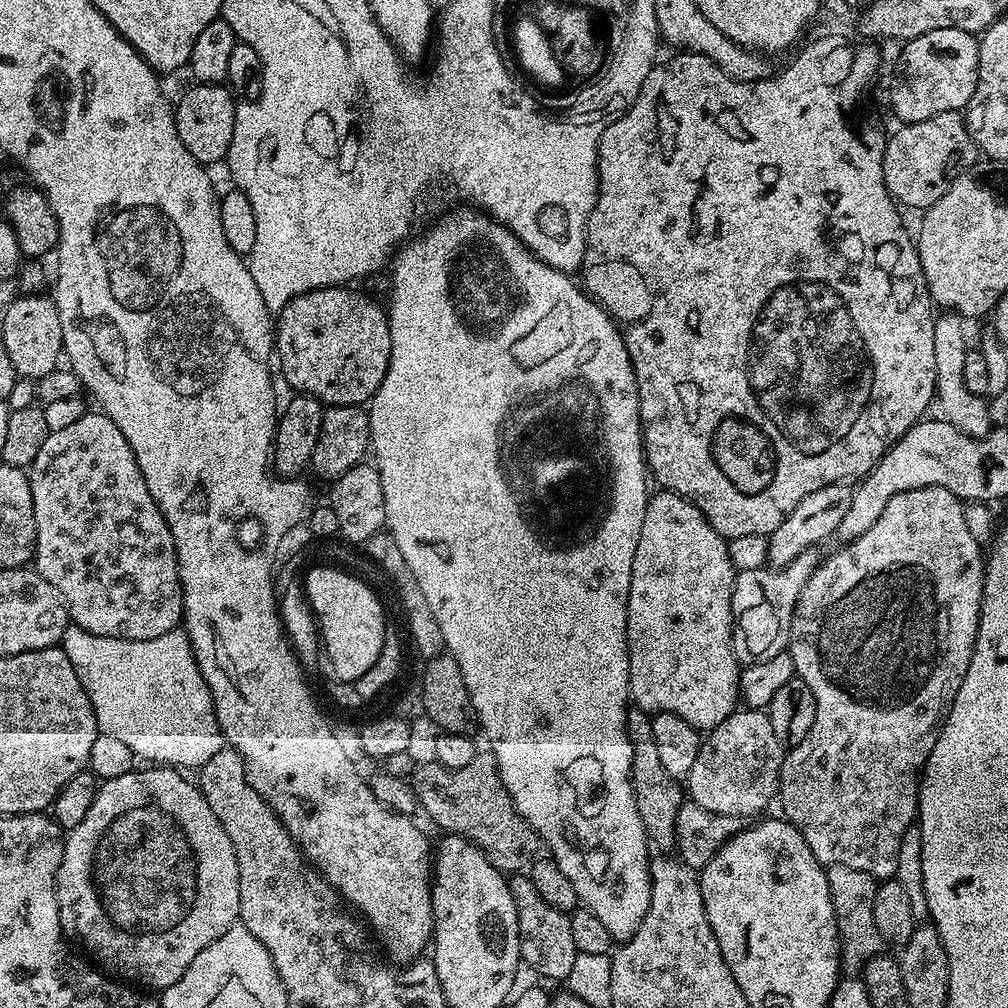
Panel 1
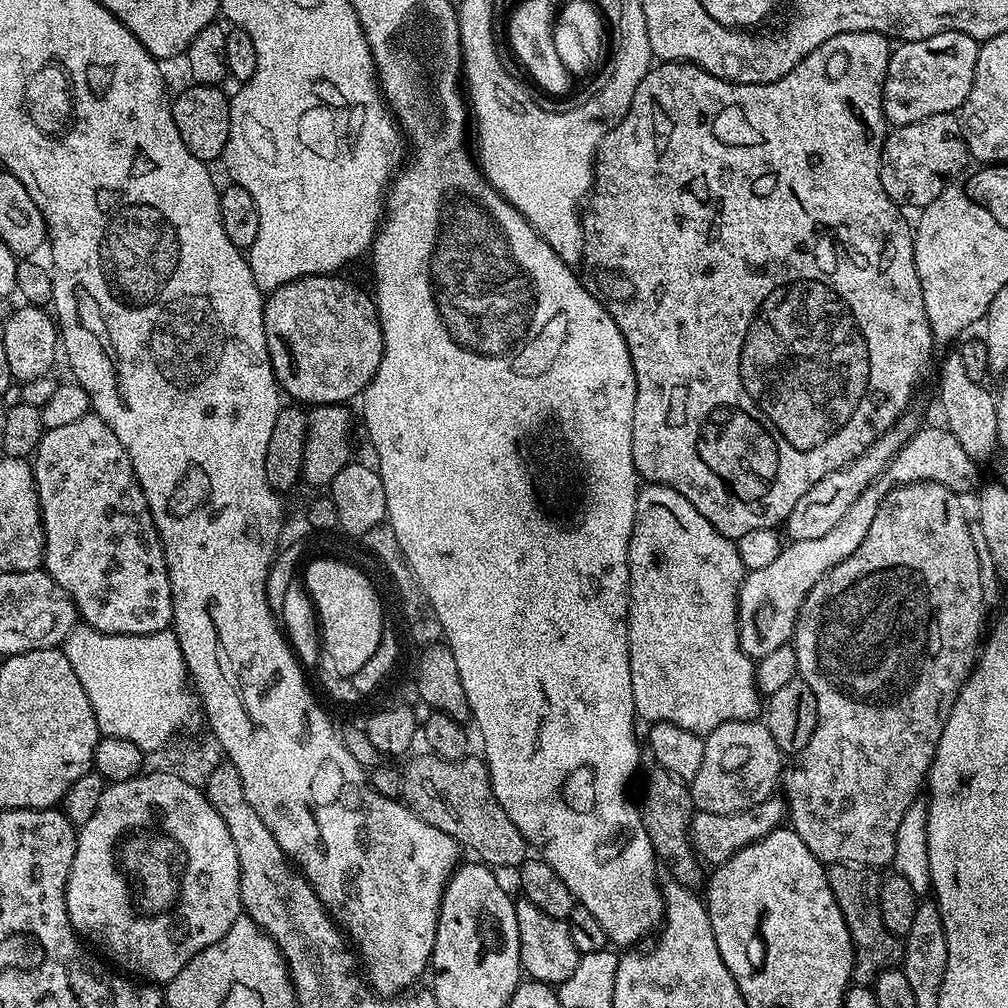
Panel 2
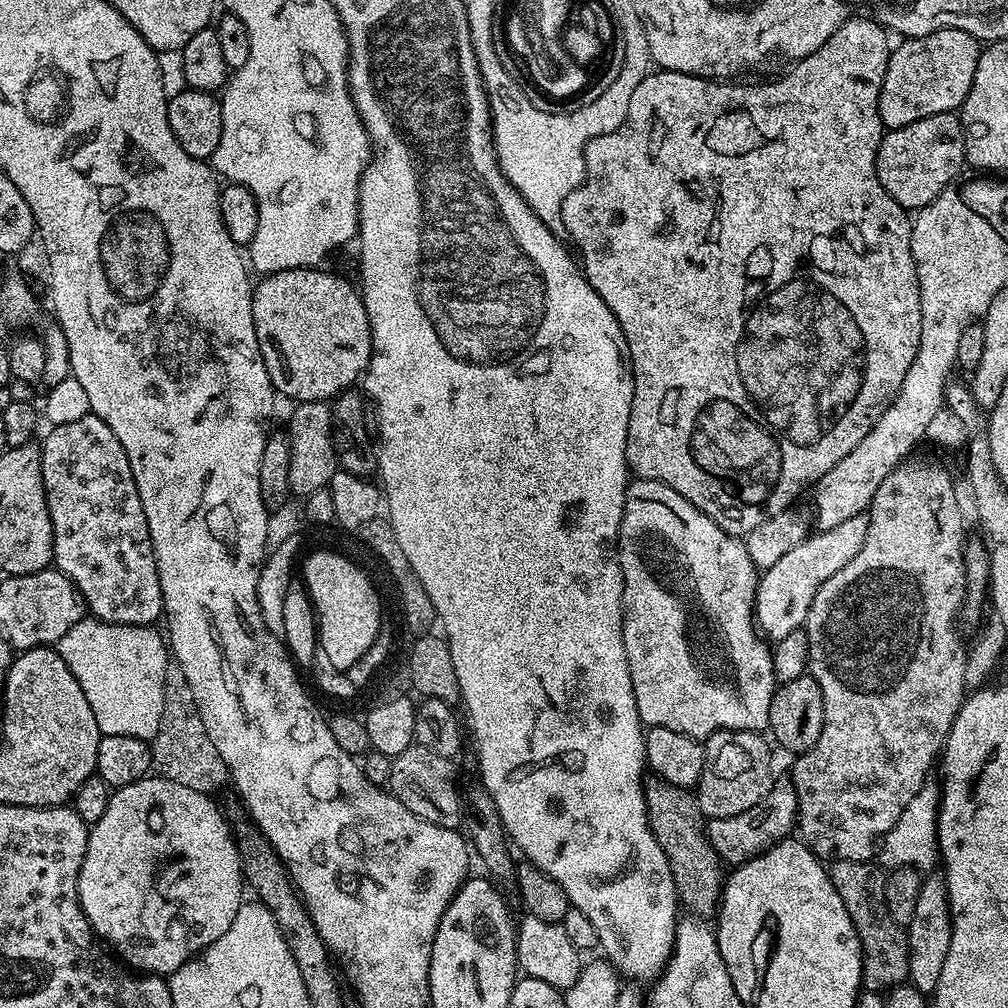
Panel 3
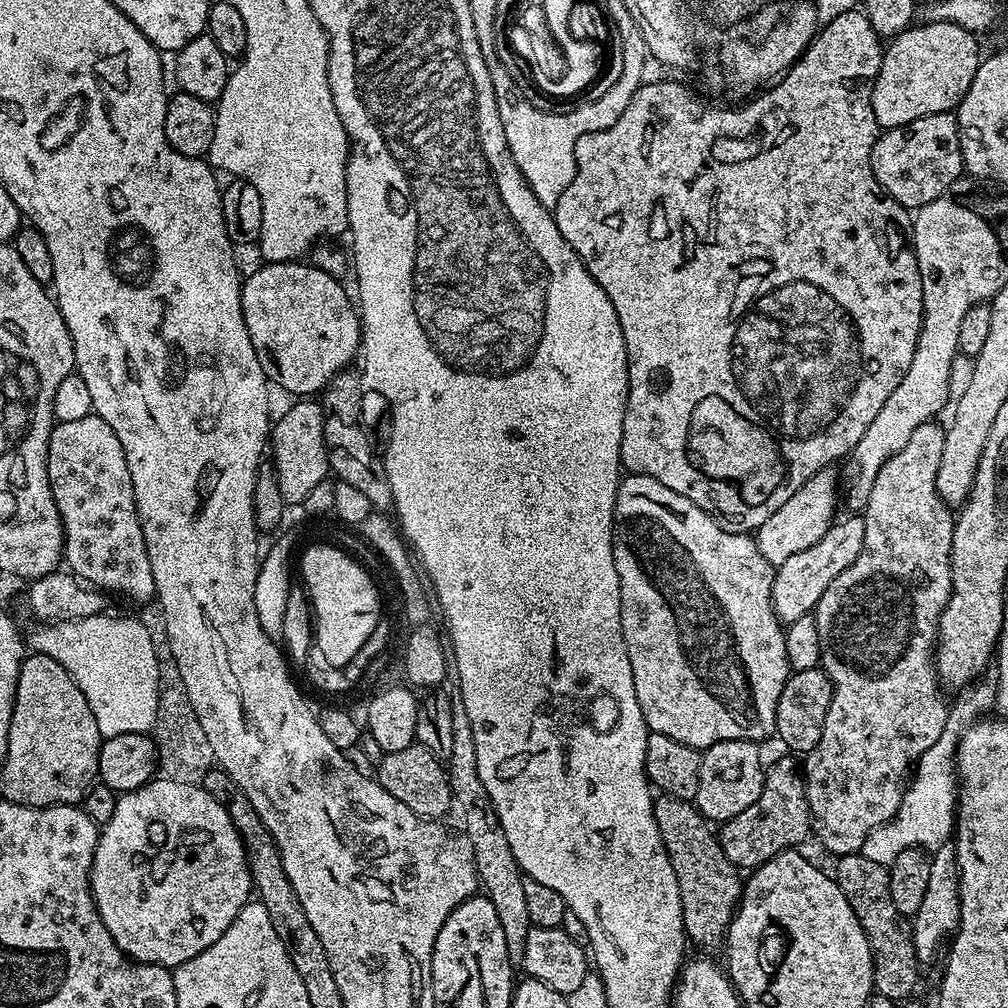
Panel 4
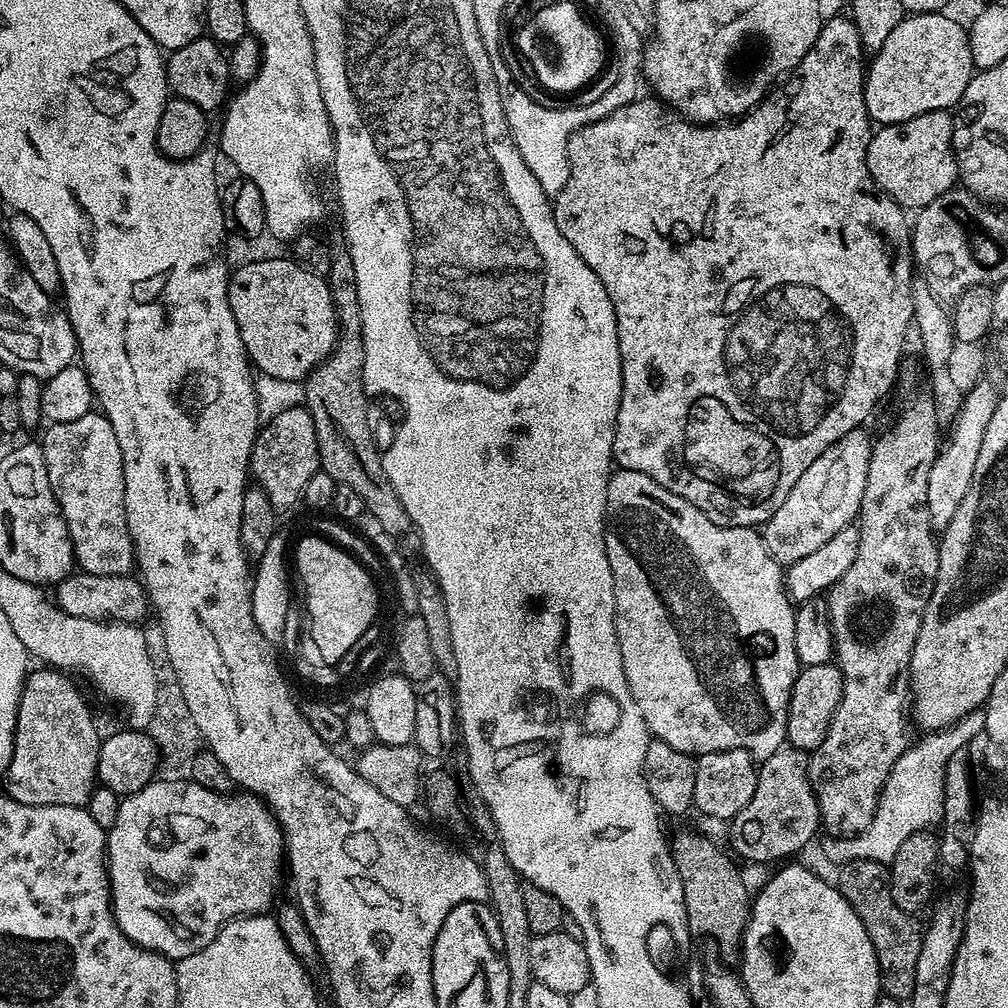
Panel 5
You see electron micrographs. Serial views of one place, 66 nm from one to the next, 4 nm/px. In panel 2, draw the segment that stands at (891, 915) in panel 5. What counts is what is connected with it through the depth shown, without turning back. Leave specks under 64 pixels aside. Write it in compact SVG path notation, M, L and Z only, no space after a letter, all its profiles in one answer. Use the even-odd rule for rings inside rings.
M829 864L826 871L838 910L842 910L846 930L850 930L853 981L871 986L882 970L899 965L902 960L901 937L886 930L886 922L882 922L882 912L878 906L881 873L875 868L863 868L857 864Z

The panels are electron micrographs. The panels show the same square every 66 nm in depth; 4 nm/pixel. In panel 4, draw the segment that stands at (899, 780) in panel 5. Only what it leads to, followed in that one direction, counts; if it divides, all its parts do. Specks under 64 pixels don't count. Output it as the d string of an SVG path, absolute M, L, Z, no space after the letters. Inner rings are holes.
M995 675L979 676L957 696L960 697L956 701L954 699L951 701L946 727L942 730L938 742L934 742L934 746L930 746L930 750L926 750L926 754L917 758L914 765L914 775L905 787L904 797L894 814L894 818L887 820L881 828L874 829L870 838L866 838L862 855L870 858L870 862L891 866L894 858L898 858L898 854L902 854L902 850L910 850L911 848L935 850L953 839L958 803L956 751L968 725L981 714L993 711L996 702Z

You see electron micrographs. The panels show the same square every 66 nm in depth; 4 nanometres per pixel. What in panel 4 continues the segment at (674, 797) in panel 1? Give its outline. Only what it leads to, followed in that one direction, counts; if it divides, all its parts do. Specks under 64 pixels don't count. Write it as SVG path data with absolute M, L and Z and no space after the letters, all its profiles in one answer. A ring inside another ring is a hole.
M661 795L653 803L654 818L666 846L666 854L678 878L678 894L682 898L682 914L687 939L700 946L723 945L736 909L740 907L742 876L735 864L726 858L719 835L713 825L690 800Z

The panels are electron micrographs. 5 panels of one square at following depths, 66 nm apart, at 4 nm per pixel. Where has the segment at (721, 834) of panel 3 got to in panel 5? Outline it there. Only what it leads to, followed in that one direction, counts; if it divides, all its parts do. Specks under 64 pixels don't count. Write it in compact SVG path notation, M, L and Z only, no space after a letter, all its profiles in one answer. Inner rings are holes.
M785 746L759 765L754 798L727 825L731 851L741 861L768 864L771 860L795 857L792 855L802 851L815 838L816 831L821 831L818 802L808 777L809 759L809 753Z

